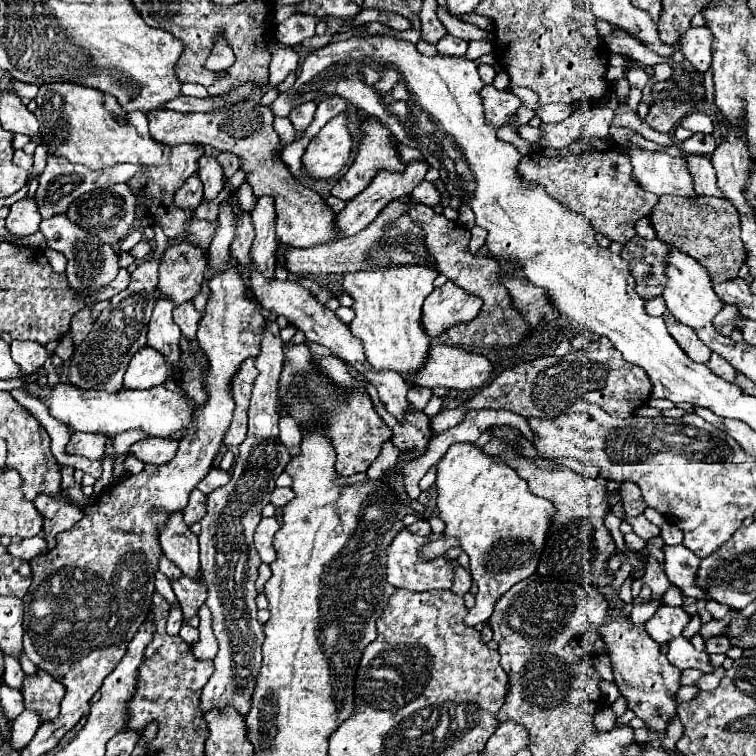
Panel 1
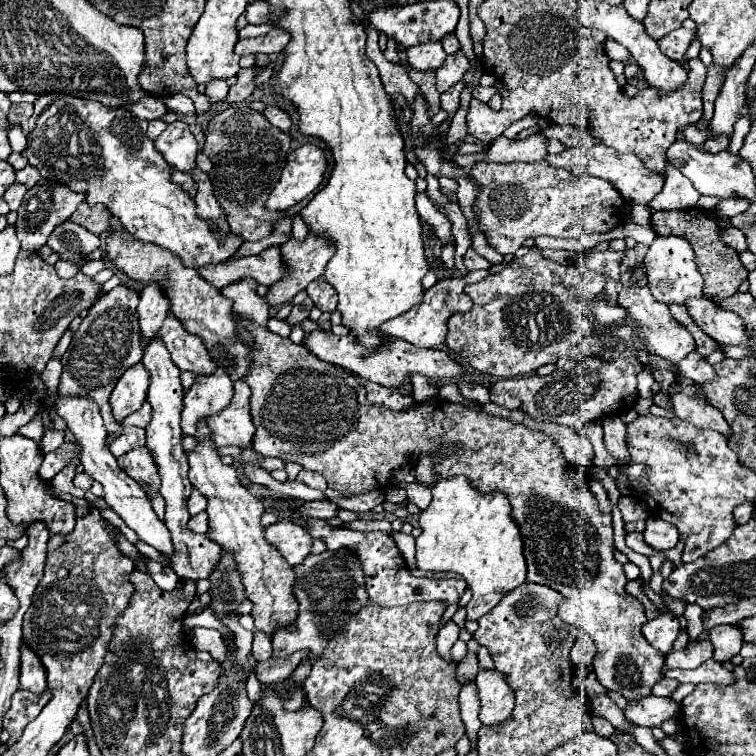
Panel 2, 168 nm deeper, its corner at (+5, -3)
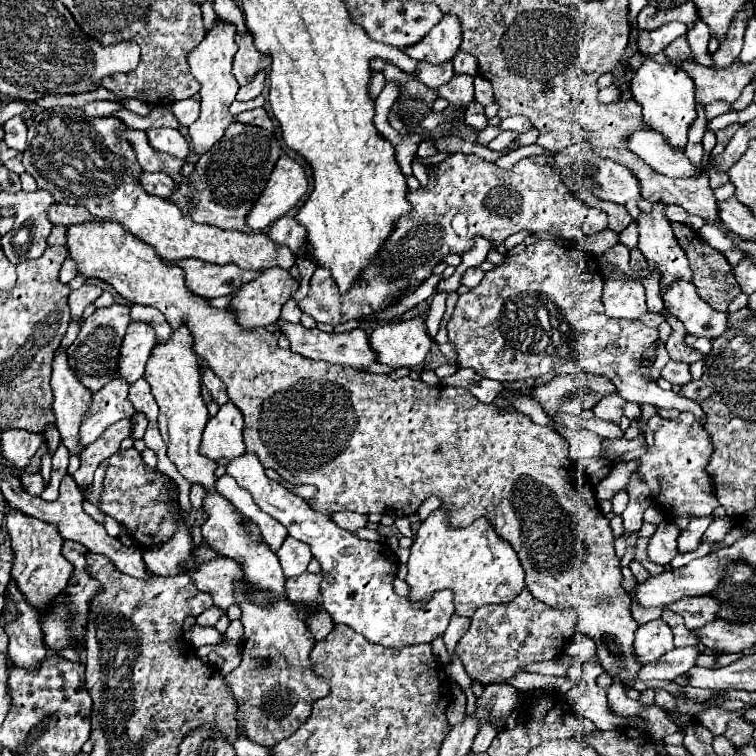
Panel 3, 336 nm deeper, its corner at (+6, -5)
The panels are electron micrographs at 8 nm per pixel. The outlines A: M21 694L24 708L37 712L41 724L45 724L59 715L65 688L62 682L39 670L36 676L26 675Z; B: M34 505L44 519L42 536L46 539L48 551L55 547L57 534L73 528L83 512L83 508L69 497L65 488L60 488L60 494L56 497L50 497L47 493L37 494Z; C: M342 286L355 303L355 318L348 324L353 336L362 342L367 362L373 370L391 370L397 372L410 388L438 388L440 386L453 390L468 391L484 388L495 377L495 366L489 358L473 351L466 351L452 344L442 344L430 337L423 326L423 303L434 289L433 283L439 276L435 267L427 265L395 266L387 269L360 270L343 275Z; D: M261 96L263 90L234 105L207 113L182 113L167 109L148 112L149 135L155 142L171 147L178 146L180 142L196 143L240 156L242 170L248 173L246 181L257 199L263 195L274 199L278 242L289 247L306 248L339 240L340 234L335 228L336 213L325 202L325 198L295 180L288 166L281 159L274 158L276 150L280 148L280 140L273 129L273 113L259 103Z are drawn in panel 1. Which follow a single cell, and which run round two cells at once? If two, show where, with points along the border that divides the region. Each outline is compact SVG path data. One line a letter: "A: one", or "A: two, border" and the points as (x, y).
A: one
B: one
C: two, border (436, 341), (430, 347), (425, 363), (409, 379), (418, 385)
D: one

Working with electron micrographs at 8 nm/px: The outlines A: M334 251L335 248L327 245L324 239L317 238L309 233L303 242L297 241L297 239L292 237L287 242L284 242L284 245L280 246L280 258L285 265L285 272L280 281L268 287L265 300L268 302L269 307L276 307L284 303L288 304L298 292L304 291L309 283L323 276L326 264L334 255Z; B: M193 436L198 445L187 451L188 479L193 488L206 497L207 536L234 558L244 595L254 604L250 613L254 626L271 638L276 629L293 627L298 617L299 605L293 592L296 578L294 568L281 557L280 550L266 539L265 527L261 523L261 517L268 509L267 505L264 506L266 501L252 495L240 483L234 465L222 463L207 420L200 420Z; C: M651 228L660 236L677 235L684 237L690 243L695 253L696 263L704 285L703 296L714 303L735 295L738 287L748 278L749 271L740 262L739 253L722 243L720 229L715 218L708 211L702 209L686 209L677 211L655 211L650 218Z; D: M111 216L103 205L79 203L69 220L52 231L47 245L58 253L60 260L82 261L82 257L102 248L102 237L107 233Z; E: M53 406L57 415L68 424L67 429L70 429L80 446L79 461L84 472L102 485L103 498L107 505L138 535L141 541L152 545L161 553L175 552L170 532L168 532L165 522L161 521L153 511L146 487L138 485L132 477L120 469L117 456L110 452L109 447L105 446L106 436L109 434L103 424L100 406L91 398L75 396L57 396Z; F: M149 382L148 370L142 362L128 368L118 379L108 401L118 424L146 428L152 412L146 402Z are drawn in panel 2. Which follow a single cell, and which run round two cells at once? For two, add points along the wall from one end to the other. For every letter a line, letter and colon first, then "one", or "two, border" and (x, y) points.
A: one
B: one
C: one
D: two, border (69, 220), (84, 226), (101, 237)
E: one
F: two, border (145, 402), (128, 414), (121, 423)

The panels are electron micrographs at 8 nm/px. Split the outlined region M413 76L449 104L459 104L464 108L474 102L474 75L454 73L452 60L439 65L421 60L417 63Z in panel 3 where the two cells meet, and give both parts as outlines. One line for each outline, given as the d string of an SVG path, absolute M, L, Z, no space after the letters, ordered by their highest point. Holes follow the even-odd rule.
M421 60L417 63L417 69L413 73L414 78L433 90L439 87L439 85L447 83L447 80L451 80L452 75L454 75L452 60L445 61L439 65Z
M454 73L451 80L439 85L434 90L437 97L446 99L449 104L461 105L463 108L474 102L473 81L474 75L465 73Z

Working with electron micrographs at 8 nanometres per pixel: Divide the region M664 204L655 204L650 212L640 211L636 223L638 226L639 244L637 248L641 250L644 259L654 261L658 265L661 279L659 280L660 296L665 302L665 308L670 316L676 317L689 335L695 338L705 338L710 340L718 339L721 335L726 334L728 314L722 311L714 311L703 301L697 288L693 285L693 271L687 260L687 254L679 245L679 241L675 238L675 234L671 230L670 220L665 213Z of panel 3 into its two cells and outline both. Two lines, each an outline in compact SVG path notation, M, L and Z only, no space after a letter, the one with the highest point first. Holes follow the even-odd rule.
M655 204L650 212L640 211L636 223L638 226L639 244L637 248L641 250L644 259L654 261L658 265L661 279L659 280L660 296L664 295L671 286L678 282L692 282L693 271L687 260L687 254L679 245L675 234L671 230L670 220L665 213L664 204Z
M693 282L675 283L662 298L670 316L676 317L692 337L712 342L726 334L728 314L714 311L713 307L703 301Z

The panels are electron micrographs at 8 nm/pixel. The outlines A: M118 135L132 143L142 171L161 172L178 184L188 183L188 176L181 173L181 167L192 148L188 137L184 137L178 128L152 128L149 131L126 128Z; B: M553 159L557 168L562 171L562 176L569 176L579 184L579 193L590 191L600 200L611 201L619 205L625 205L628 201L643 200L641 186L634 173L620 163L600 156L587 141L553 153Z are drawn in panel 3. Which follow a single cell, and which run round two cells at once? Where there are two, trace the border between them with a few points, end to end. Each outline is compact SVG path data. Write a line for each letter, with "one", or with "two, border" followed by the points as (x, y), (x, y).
A: two, border (146, 131), (148, 143), (155, 151), (183, 160)
B: one

